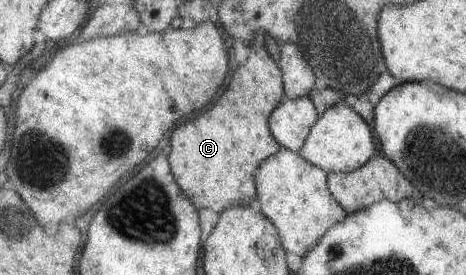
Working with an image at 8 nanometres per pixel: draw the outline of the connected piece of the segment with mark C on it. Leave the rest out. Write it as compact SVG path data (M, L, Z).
M264 30L258 31L252 36L249 43L251 52L247 61L233 72L233 77L220 95L218 104L214 104L202 116L174 130L172 154L169 154L171 167L174 176L178 178L178 184L184 188L184 192L190 196L190 200L198 208L212 208L220 214L227 208L250 204L258 196L257 180L254 176L260 162L272 157L282 148L277 138L274 138L269 122L272 113L286 99L285 79L281 66L272 60L266 48L264 33Z

